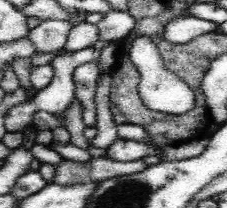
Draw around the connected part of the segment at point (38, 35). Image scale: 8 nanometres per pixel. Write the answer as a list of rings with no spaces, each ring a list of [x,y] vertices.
[[[45,20],[30,29],[28,38],[37,53],[55,53],[65,45],[72,23],[63,20]]]

